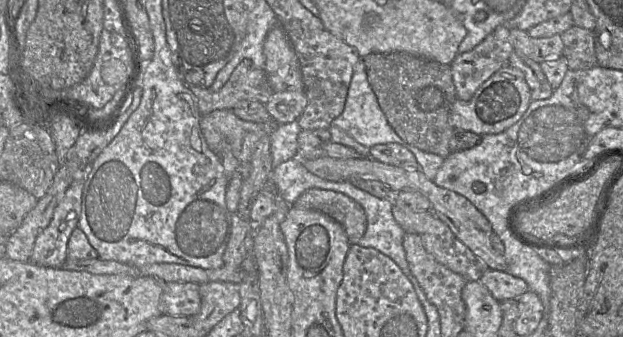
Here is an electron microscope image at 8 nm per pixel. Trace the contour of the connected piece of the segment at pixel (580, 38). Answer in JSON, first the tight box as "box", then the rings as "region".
{"box":[561,26,597,70],"region":[[[572,26],[561,34],[563,57],[571,70],[585,70],[597,64],[594,35],[591,30]]]}

